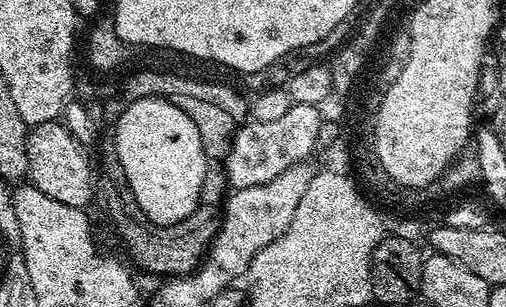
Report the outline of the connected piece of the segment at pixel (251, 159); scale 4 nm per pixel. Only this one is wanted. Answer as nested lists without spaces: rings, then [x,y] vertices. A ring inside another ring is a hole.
[[[291,102],[288,113],[282,114],[276,121],[246,121],[237,128],[234,144],[224,164],[226,182],[234,191],[248,189],[252,185],[264,185],[284,169],[309,160],[314,146],[318,143],[318,134],[322,131],[321,110],[312,104]]]

